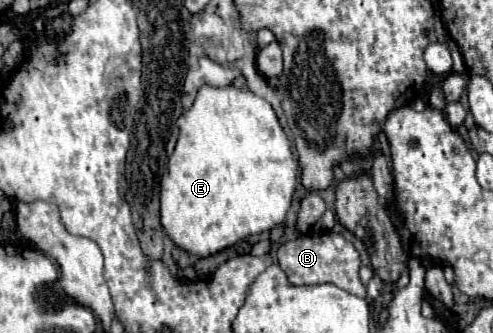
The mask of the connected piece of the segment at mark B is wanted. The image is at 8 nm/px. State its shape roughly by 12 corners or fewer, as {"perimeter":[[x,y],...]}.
{"perimeter":[[336,232],[278,248],[290,284],[336,282],[366,298],[360,256]]}

